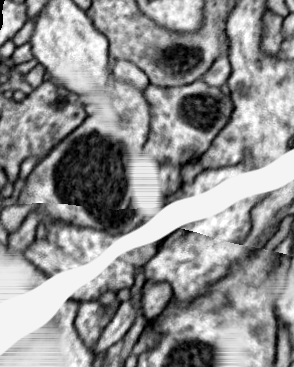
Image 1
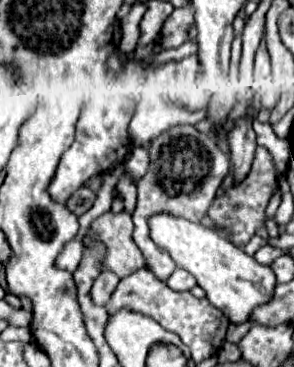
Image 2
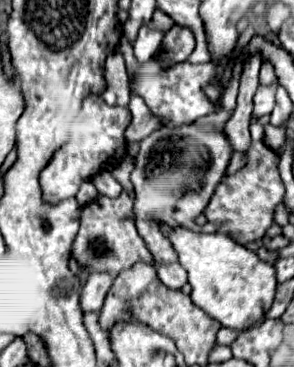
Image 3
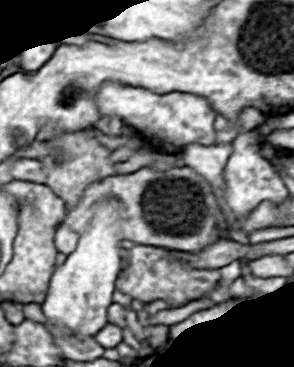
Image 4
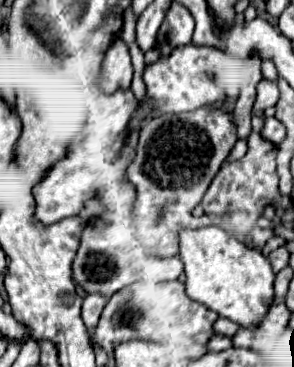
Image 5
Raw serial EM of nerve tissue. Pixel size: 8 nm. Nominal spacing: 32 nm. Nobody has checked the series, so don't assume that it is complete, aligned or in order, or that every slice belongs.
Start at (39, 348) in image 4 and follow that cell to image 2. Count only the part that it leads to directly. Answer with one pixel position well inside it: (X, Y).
(265, 347)

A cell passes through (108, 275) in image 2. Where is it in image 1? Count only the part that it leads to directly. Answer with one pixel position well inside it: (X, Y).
(218, 74)

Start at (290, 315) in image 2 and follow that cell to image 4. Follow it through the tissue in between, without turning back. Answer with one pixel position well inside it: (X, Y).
(87, 350)

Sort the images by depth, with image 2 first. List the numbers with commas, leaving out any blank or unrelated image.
2, 4, 3, 5, 1

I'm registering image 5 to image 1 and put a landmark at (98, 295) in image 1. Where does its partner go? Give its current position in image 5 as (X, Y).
(176, 53)

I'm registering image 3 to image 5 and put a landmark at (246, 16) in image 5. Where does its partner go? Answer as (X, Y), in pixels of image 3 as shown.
(246, 31)

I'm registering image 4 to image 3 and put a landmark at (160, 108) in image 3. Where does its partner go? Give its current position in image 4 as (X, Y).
(229, 173)

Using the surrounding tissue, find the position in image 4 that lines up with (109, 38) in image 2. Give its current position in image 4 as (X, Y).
(275, 105)

